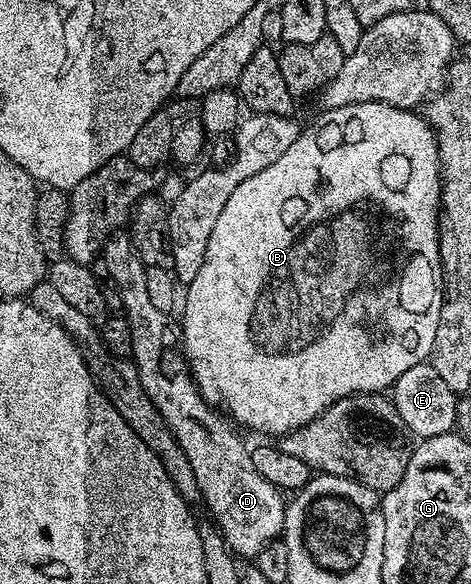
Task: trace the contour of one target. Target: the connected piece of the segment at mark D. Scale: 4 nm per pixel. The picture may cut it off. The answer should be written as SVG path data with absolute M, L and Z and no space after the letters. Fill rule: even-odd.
M129 233L111 234L102 248L100 262L106 265L118 289L118 298L122 301L121 313L130 326L130 358L140 372L144 392L148 392L152 404L156 404L160 416L164 416L168 428L188 456L201 501L206 501L210 509L209 517L239 559L257 559L258 553L285 531L287 503L282 502L283 491L268 484L268 480L256 472L252 465L251 447L242 443L239 427L225 413L217 414L202 399L205 398L203 391L188 373L180 354L178 359L173 346L177 347L180 342L179 327L169 313L151 303L145 280L147 265L134 250L134 241Z

